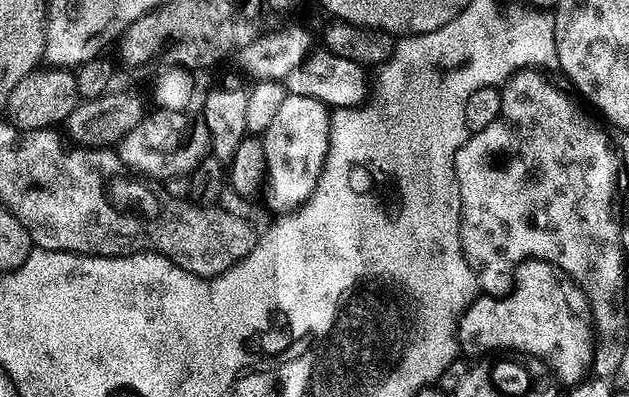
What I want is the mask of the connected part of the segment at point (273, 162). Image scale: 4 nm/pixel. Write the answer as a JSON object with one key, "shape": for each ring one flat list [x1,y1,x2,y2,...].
{"shape":[[288,94,285,102,281,102,269,130,261,134,267,167,267,204,275,214,294,210,311,196,329,150,330,129,331,112,317,98]]}

